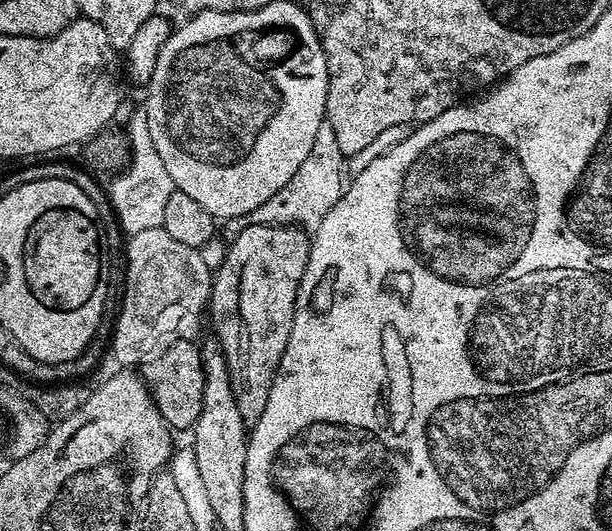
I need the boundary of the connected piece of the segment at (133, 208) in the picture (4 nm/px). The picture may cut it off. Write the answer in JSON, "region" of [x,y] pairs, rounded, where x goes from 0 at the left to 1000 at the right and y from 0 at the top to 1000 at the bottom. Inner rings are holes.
{"region":[[[225,205],[212,217],[212,303],[204,316],[185,331],[176,345],[180,384],[186,390],[186,411],[208,444],[235,439],[235,431],[255,431],[268,416],[268,394],[275,394],[275,371],[288,356],[281,333],[270,315],[255,273],[248,273],[248,250],[242,250],[242,220],[237,207]]]}

